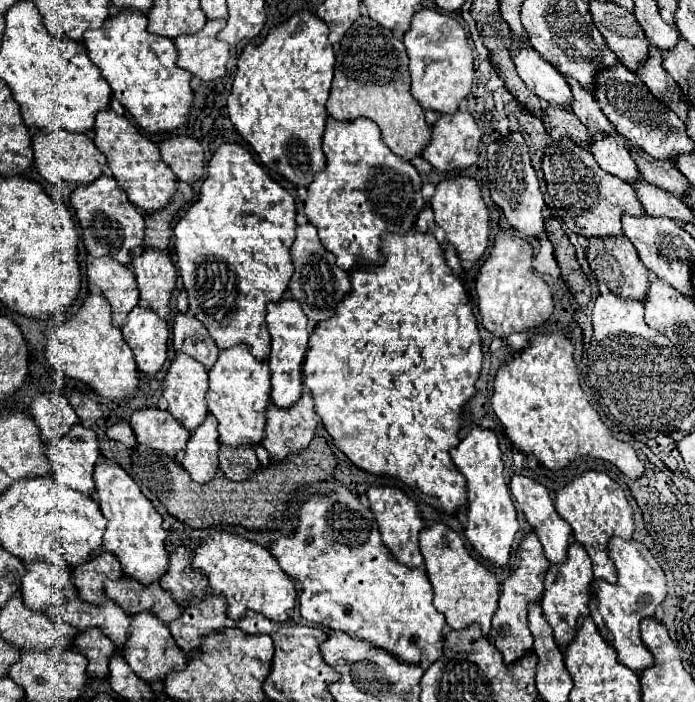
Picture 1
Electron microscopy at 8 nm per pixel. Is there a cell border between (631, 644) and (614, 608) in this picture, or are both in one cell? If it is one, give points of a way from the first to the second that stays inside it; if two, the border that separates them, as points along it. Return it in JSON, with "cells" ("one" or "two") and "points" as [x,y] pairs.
{"cells":"one","points":[[616,633],[619,617]]}

